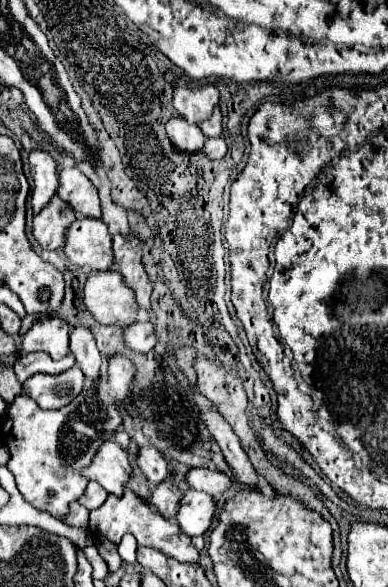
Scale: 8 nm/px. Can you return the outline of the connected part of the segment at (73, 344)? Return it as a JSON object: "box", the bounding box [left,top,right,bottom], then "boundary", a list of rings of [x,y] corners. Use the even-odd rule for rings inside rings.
{"box":[70,326,102,378],"boundary":[[[72,326],[70,332],[70,352],[76,356],[78,366],[86,376],[98,378],[100,376],[100,366],[102,366],[102,356],[96,348],[96,340],[92,332],[84,326]]]}

